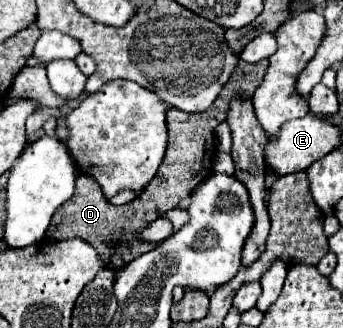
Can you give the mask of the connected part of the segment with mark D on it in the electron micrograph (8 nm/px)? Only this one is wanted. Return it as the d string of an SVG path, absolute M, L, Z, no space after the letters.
M240 60L234 74L224 84L220 96L214 100L214 104L206 112L188 114L188 112L182 112L182 110L176 110L176 108L168 110L168 114L166 114L166 122L168 122L166 156L164 156L164 160L162 160L162 164L156 172L156 178L152 178L152 182L130 204L124 204L124 206L110 204L100 194L98 184L92 178L88 178L88 174L78 176L74 196L64 206L60 206L58 212L54 214L56 230L48 232L48 236L54 238L54 240L64 240L64 238L74 238L74 236L86 240L88 244L92 244L96 248L96 252L100 252L100 258L112 270L124 268L124 264L128 264L136 256L152 250L156 244L140 242L136 238L136 232L140 228L148 226L152 220L156 220L162 212L176 208L184 198L190 196L190 192L204 178L208 178L214 172L214 168L212 168L214 158L216 158L214 128L218 126L218 122L226 120L232 96L238 94L240 98L252 98L254 90L258 88L258 84L264 78L266 66L268 66L268 60L260 60L260 62L254 62L254 64L248 64L248 62Z

